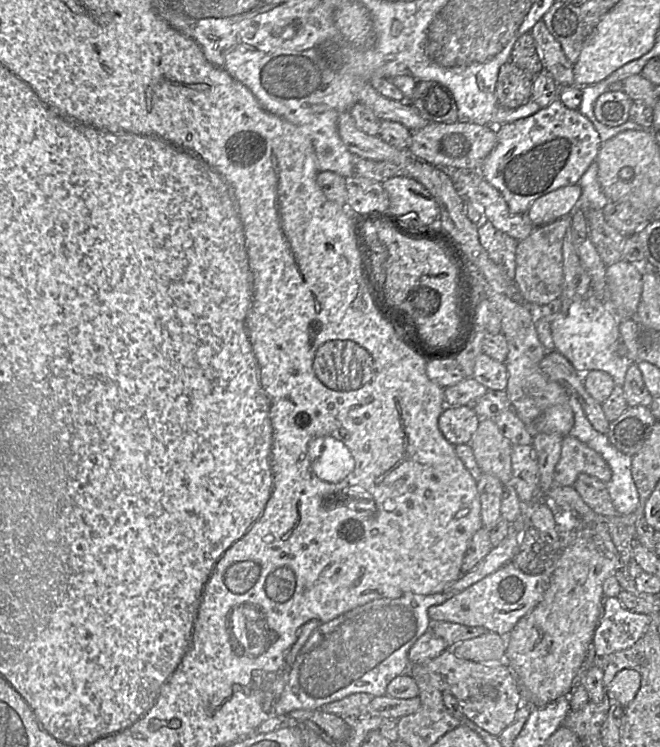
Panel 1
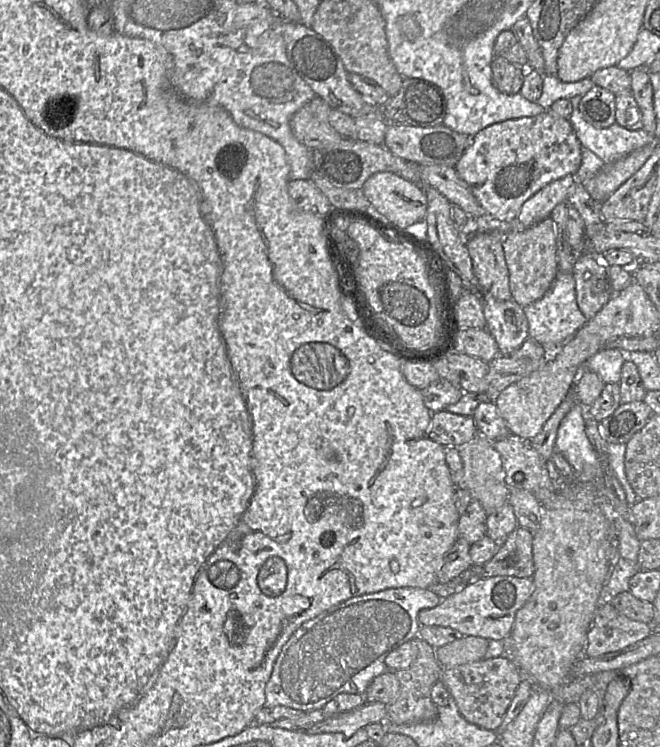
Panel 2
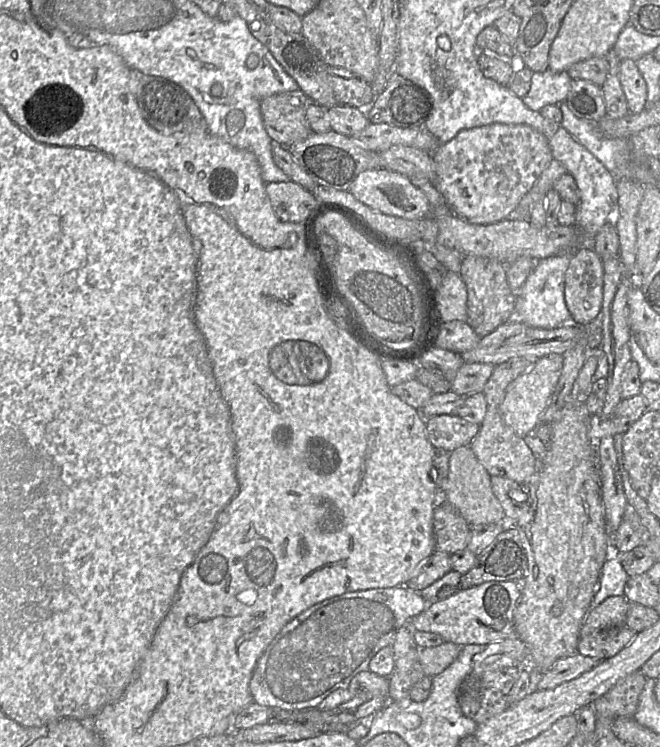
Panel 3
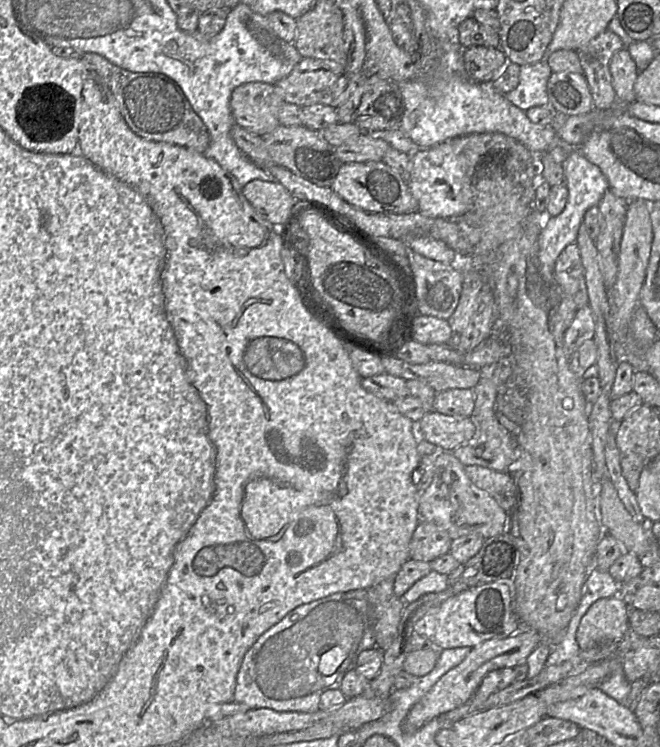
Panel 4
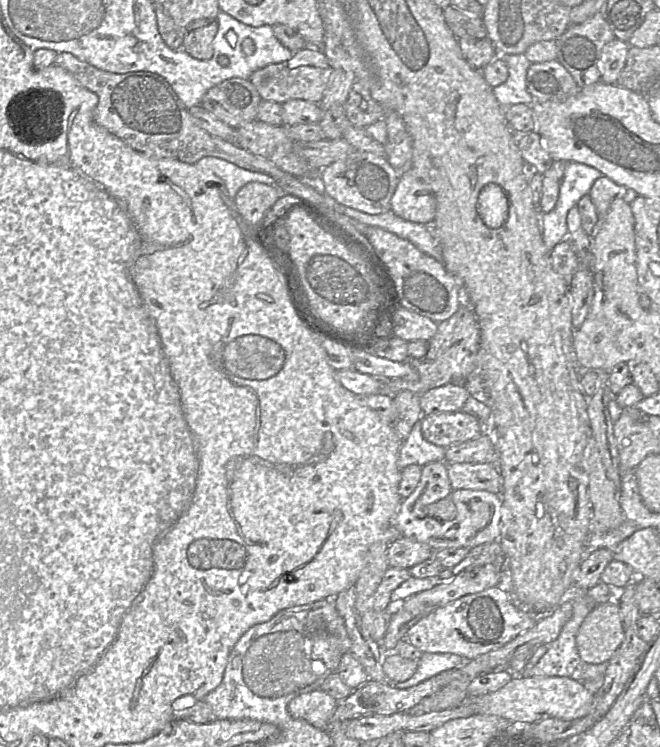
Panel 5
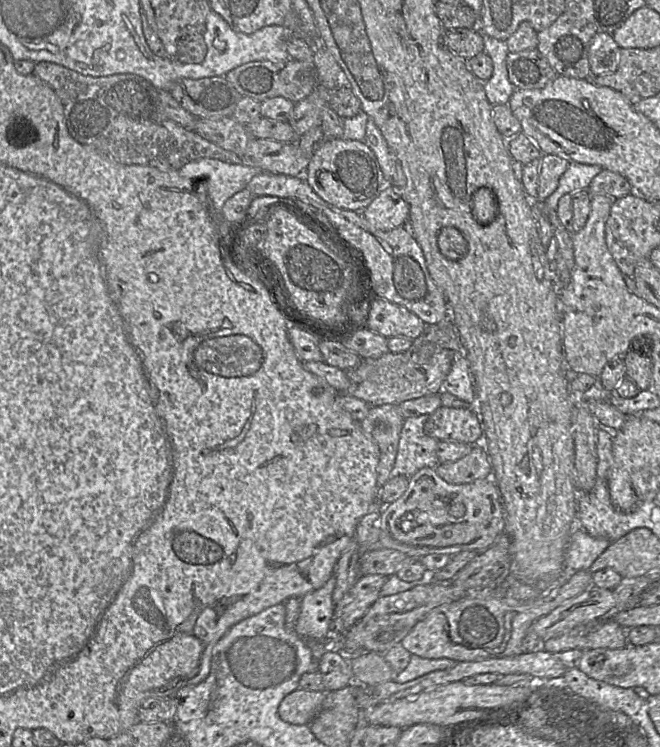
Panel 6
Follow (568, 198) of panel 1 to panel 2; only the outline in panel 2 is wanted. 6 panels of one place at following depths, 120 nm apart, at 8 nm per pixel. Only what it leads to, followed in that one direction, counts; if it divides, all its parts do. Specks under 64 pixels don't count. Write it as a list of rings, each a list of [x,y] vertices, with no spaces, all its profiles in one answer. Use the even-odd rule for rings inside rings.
[[[568,174],[550,182],[524,202],[515,219],[528,228],[550,217],[556,205],[567,203],[569,189],[577,181],[574,174]]]

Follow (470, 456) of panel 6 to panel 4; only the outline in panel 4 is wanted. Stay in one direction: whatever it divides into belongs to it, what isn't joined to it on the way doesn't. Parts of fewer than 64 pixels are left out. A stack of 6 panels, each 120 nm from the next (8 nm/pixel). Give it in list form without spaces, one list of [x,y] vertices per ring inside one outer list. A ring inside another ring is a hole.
[[[478,465],[465,466],[470,480],[480,489],[485,490],[508,513],[518,501],[518,489],[513,478],[506,471],[496,471]]]

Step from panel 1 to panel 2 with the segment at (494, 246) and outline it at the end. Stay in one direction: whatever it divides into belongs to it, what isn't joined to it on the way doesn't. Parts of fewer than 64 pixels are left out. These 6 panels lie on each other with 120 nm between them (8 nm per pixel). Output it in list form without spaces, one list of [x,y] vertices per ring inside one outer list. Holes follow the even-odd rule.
[[[487,231],[466,238],[466,247],[478,287],[500,301],[512,299],[503,250],[504,236],[498,232]]]

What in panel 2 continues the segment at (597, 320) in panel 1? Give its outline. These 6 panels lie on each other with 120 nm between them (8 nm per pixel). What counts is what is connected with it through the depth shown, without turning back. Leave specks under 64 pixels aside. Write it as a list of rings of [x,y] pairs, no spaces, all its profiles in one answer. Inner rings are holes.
[[[562,271],[541,299],[524,307],[524,313],[529,326],[529,338],[541,343],[549,352],[556,351],[588,322],[577,304],[572,273]],[[601,348],[583,364],[586,370],[595,372],[604,383],[619,383],[625,352],[617,348]]]

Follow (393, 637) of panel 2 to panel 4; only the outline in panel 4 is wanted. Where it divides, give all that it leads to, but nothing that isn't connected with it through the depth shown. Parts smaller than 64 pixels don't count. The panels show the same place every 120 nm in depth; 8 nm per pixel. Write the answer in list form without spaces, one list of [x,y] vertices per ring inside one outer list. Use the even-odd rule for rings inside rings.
[[[357,589],[348,592],[340,592],[330,596],[303,604],[288,613],[278,623],[265,631],[245,654],[236,678],[234,702],[246,704],[251,709],[269,708],[275,711],[314,713],[320,708],[320,697],[327,690],[339,689],[345,673],[352,669],[357,656],[363,650],[375,647],[373,625],[375,613],[373,606],[367,598],[367,589]]]

